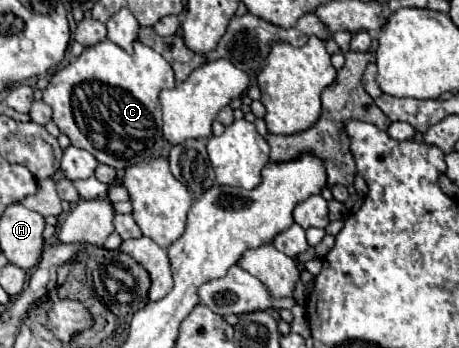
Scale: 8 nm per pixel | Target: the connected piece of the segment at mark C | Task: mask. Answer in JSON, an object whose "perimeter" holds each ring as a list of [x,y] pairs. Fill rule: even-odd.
{"perimeter":[[[102,41],[94,47],[84,49],[84,53],[58,71],[48,87],[44,89],[44,101],[52,107],[54,115],[52,121],[58,125],[58,129],[70,137],[72,145],[78,149],[90,151],[98,163],[110,165],[118,171],[124,171],[132,165],[144,163],[152,157],[156,157],[162,149],[162,111],[160,111],[160,101],[158,95],[162,89],[174,89],[176,79],[170,63],[150,49],[148,45],[136,41],[134,55],[128,55],[122,47],[118,47],[112,41]]]}

